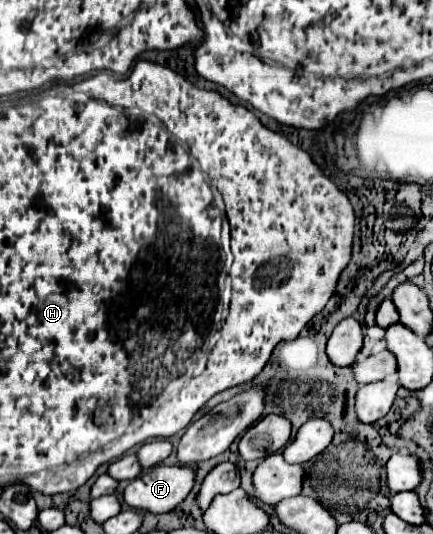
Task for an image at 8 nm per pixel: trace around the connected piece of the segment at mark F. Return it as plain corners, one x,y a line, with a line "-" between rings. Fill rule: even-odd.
158,464
124,488
124,504
138,512
166,514
174,510
192,490
194,472
188,466

